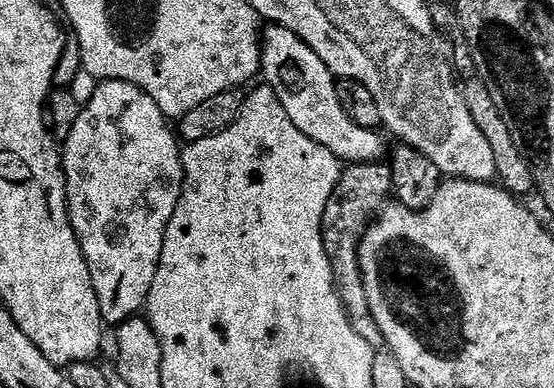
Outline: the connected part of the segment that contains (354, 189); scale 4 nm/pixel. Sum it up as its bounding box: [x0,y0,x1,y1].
[322,163,392,346]

